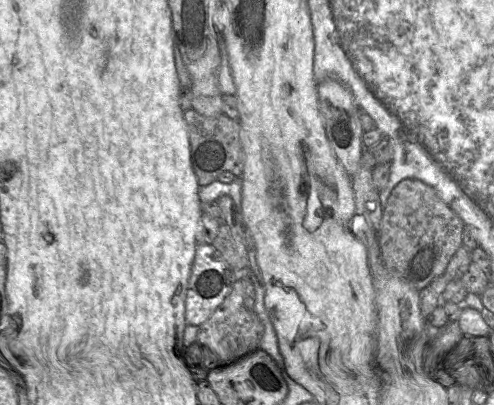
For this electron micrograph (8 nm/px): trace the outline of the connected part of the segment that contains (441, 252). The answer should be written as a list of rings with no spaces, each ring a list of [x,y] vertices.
[[[405,179],[391,191],[382,212],[378,232],[378,245],[386,269],[420,291],[433,280],[443,276],[451,258],[462,246],[465,229],[463,221],[445,204],[437,193],[415,179]]]

